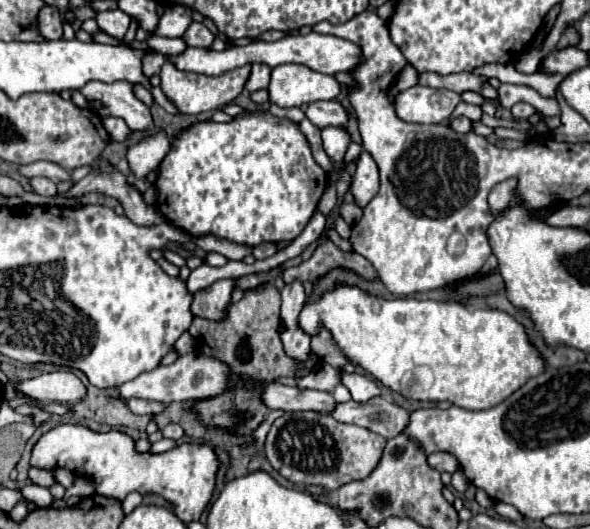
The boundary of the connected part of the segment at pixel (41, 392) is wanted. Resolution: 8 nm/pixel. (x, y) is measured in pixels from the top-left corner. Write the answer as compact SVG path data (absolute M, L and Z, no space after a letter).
M53 372L41 374L33 380L23 380L19 386L27 396L47 402L79 402L87 396L87 388L73 372Z

